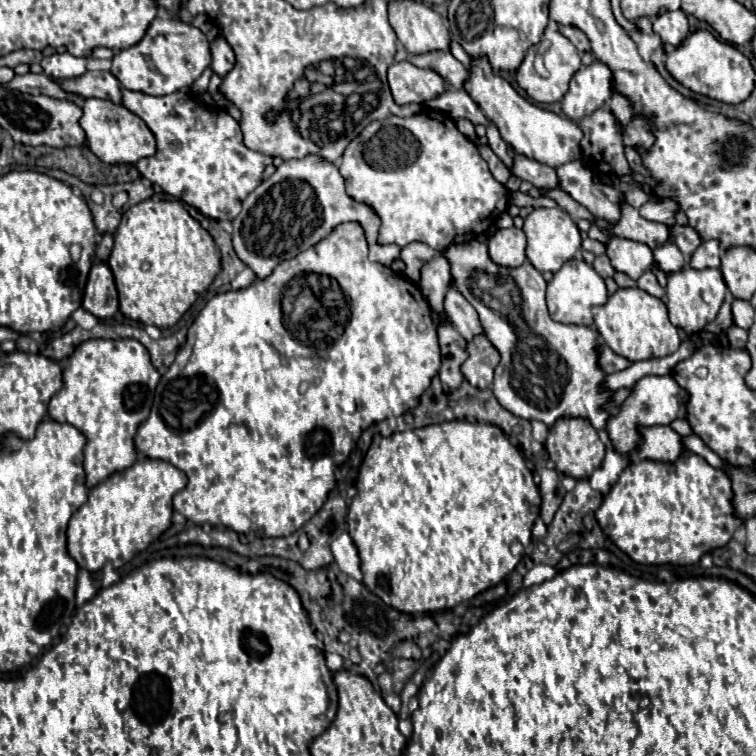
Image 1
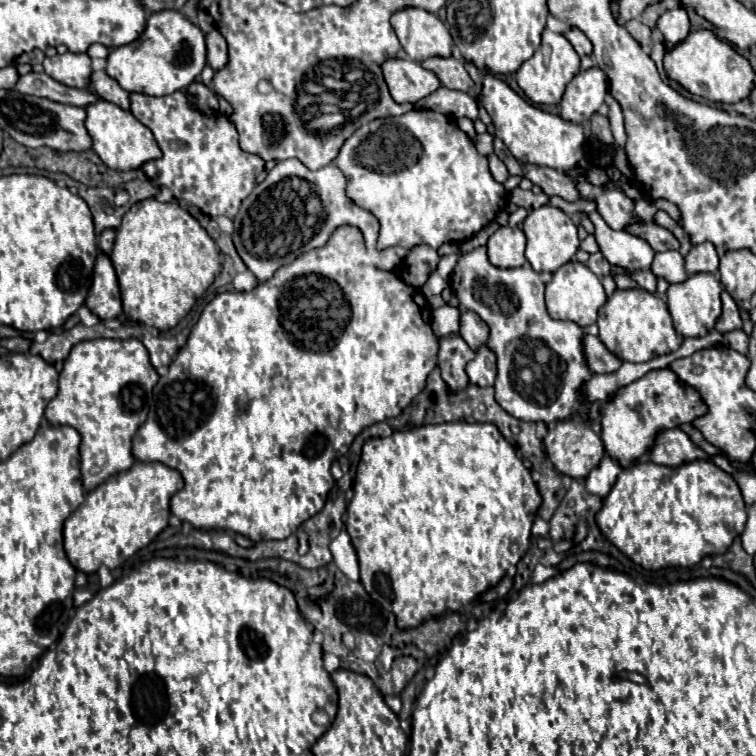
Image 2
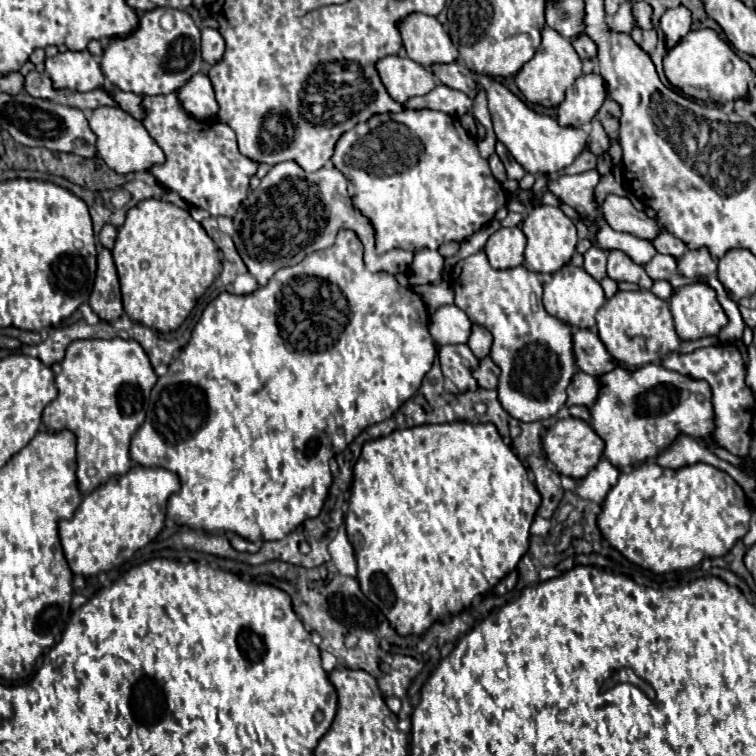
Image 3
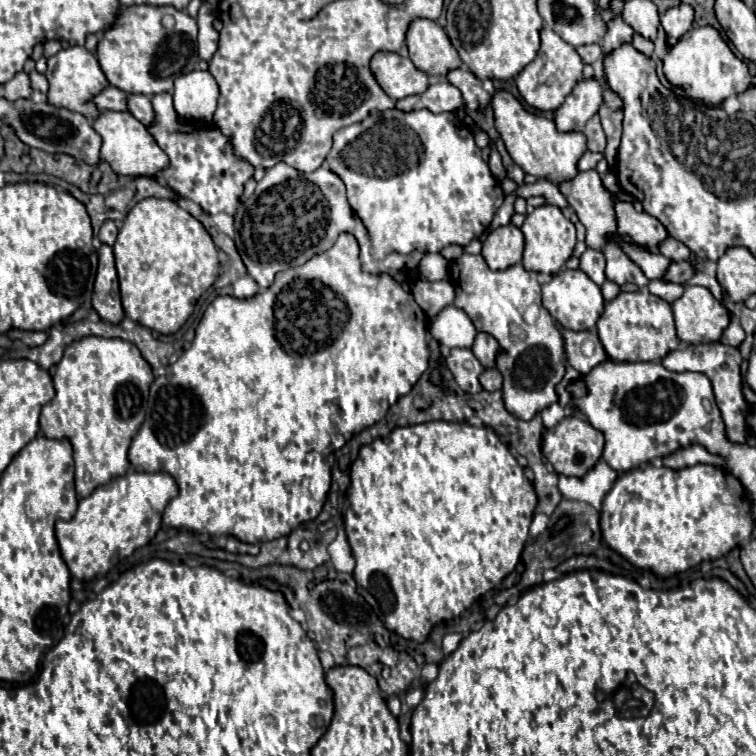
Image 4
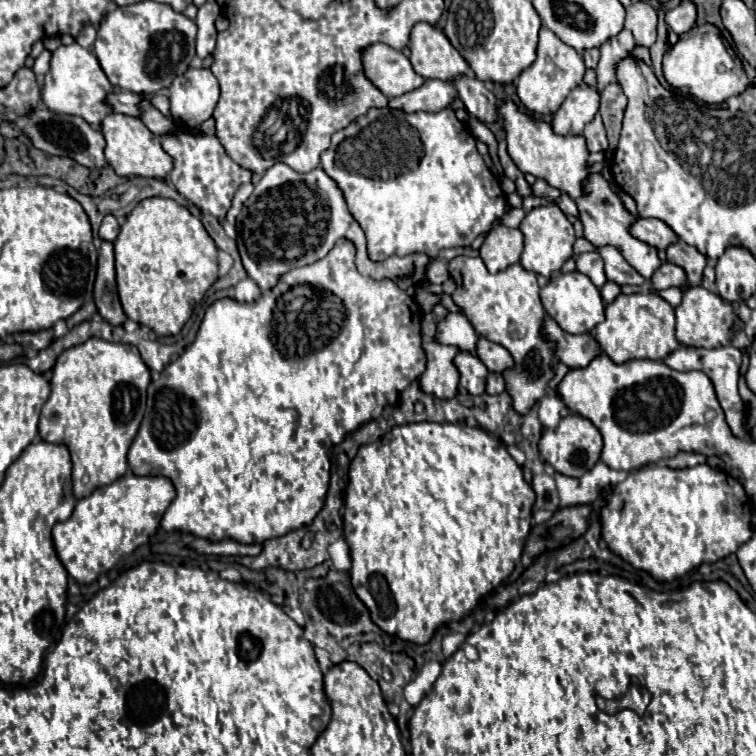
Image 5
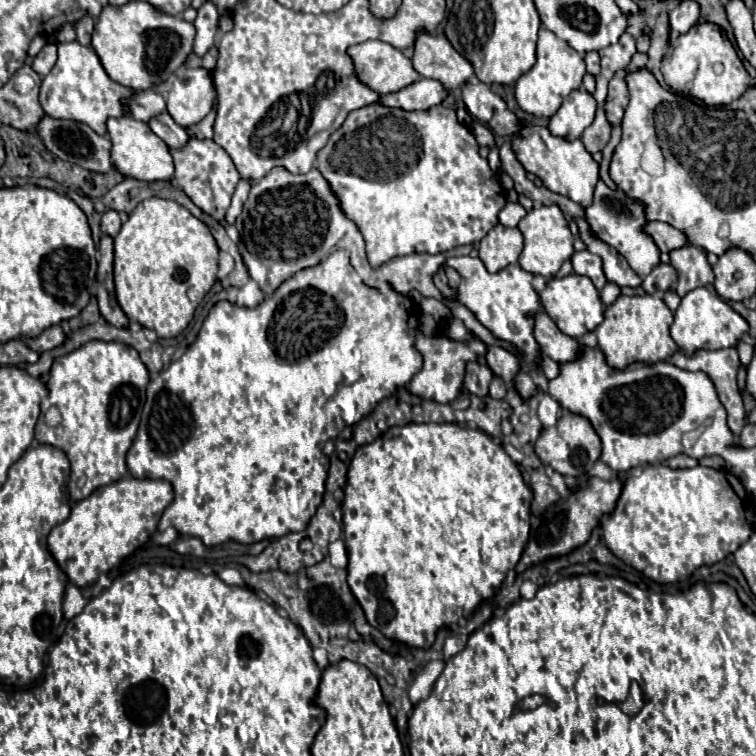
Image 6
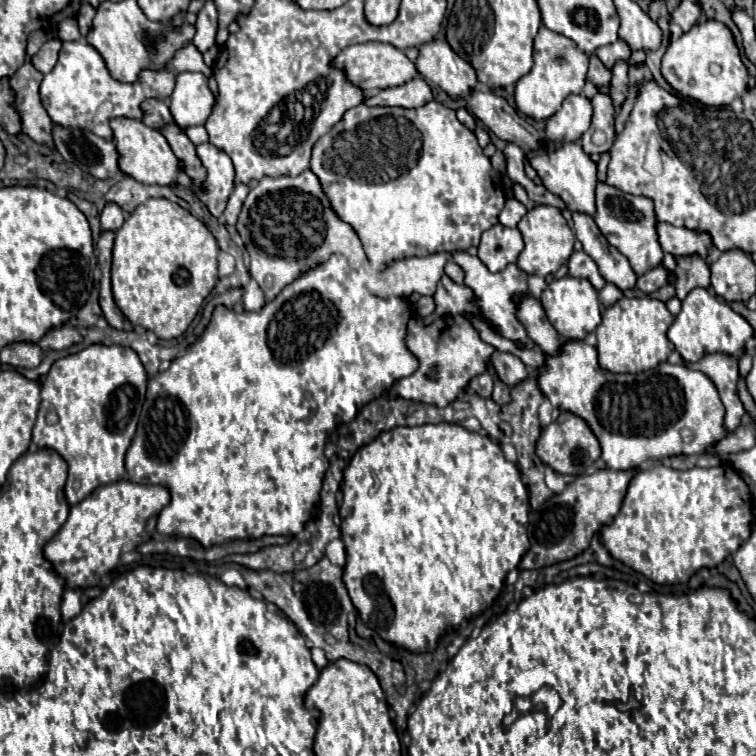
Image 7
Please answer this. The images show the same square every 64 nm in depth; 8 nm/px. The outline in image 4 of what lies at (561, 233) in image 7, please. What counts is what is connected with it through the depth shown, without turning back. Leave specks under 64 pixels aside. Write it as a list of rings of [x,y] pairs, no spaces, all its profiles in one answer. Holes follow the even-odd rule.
[[[544,204],[544,206],[534,208],[534,212],[530,212],[526,216],[520,230],[526,238],[524,258],[522,258],[522,264],[526,270],[534,270],[534,272],[542,272],[542,274],[556,274],[566,264],[566,260],[572,256],[572,250],[576,244],[576,228],[562,214],[562,210],[558,206]]]

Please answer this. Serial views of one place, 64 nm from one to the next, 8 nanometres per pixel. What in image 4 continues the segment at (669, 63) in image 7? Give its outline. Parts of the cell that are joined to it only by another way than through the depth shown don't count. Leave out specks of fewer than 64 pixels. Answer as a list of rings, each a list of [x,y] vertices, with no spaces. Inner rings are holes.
[[[712,26],[688,30],[664,56],[664,74],[672,86],[682,88],[690,98],[720,106],[728,96],[742,94],[750,86],[746,64],[736,58],[720,32]]]

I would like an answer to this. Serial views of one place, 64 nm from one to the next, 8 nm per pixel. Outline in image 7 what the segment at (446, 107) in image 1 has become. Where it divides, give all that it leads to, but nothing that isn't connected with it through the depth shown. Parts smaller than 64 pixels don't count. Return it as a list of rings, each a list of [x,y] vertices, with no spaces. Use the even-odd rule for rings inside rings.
[[[414,78],[402,86],[384,88],[376,94],[368,96],[364,102],[368,106],[402,106],[402,108],[418,108],[420,104],[426,104],[428,100],[434,100],[430,86],[422,78]]]

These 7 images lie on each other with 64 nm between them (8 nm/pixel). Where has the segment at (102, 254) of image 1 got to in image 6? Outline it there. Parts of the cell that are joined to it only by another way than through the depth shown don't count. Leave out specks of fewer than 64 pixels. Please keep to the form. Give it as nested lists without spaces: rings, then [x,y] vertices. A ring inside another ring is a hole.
[[[106,210],[102,216],[102,232],[114,238],[120,232],[120,226],[122,226],[120,214],[116,210]]]

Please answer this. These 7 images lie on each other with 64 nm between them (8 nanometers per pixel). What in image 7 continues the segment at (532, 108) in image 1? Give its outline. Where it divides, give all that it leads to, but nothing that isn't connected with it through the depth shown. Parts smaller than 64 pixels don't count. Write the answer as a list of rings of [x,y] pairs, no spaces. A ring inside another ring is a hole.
[[[572,142],[572,144],[554,144],[554,148],[544,146],[544,148],[536,150],[536,152],[528,152],[526,156],[528,156],[528,160],[532,160],[532,166],[536,168],[538,176],[544,182],[544,186],[552,194],[560,196],[568,210],[594,216],[594,212],[596,212],[594,190],[596,190],[598,183],[597,164],[594,164],[588,158],[588,154],[582,150],[580,144],[576,144],[576,142]]]

